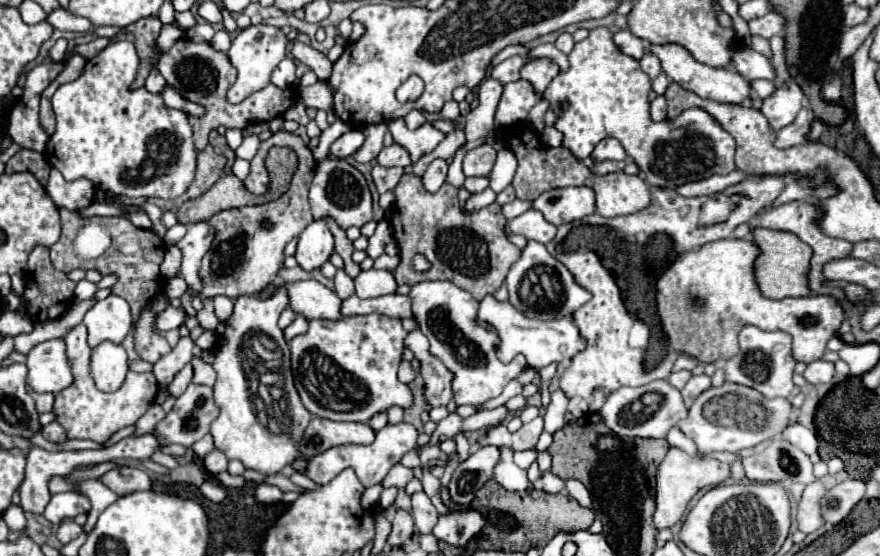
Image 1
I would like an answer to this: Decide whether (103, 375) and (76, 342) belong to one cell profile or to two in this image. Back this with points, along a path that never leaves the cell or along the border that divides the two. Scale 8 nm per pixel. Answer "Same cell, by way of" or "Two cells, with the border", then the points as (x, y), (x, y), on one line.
Two cells, with the border (93, 349), (90, 360), (90, 374), (98, 390), (105, 393), (116, 392), (116, 390), (122, 387), (130, 370)

